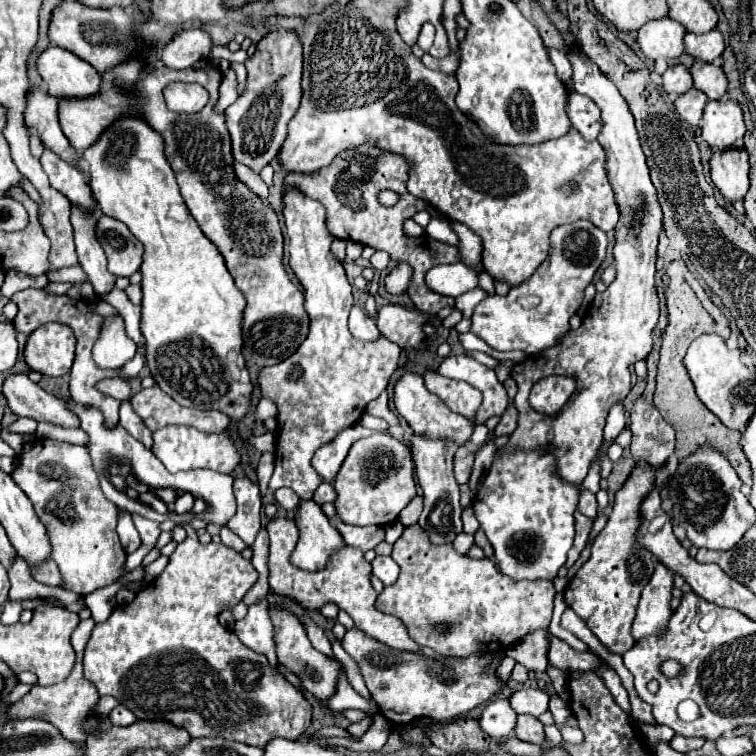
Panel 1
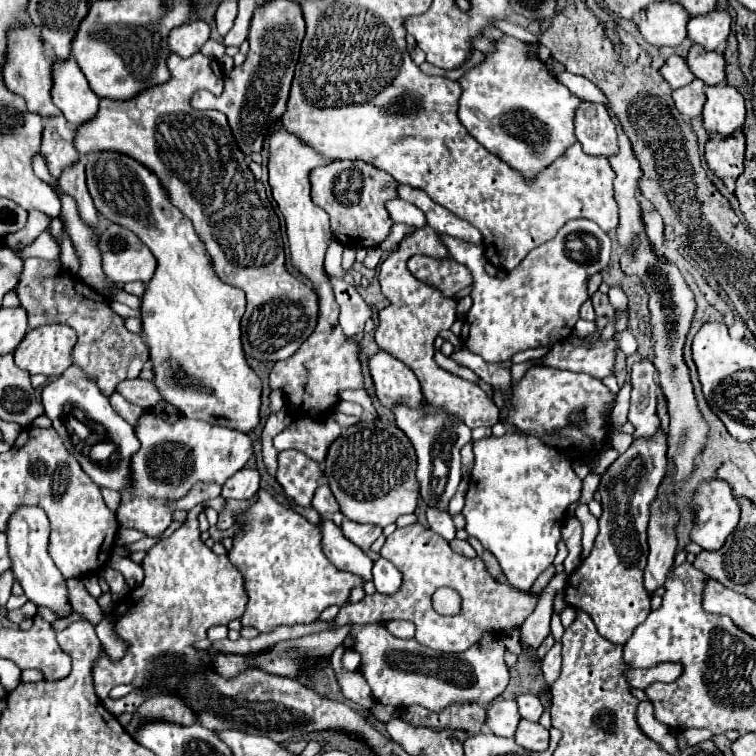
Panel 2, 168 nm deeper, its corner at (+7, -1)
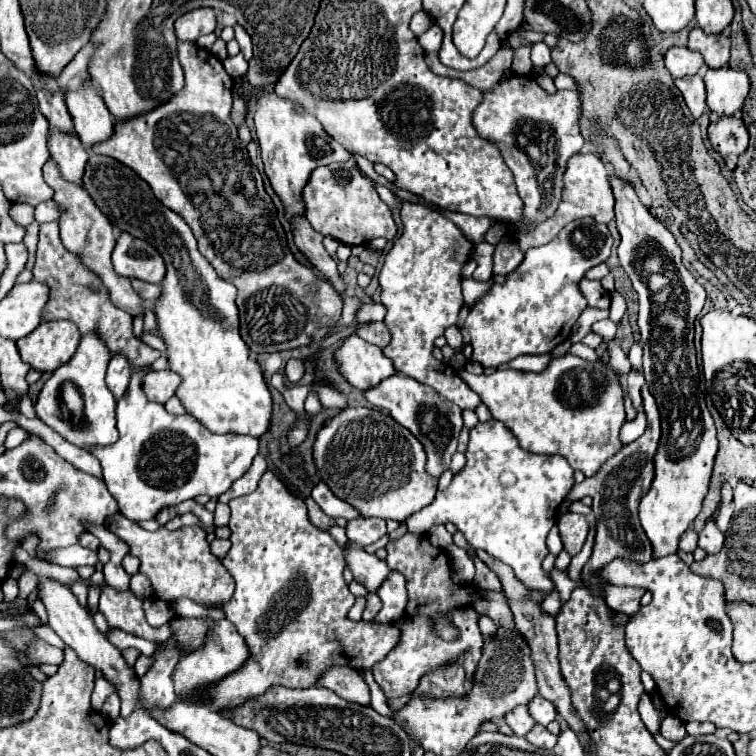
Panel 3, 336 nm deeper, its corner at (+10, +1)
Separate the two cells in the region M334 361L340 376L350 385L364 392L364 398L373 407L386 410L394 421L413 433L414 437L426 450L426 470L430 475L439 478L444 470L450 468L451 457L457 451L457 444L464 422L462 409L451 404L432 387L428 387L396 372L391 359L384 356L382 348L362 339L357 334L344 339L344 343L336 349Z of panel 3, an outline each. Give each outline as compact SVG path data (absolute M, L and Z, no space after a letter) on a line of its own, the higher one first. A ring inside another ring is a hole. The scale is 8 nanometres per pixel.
M357 334L344 339L344 343L334 353L334 361L340 376L363 392L397 374L391 359L384 356L382 348Z
M399 372L366 390L364 398L373 407L386 410L394 421L408 429L422 443L427 454L425 466L430 475L439 478L444 470L450 468L451 457L457 451L459 434L464 426L460 407L448 402L432 387Z

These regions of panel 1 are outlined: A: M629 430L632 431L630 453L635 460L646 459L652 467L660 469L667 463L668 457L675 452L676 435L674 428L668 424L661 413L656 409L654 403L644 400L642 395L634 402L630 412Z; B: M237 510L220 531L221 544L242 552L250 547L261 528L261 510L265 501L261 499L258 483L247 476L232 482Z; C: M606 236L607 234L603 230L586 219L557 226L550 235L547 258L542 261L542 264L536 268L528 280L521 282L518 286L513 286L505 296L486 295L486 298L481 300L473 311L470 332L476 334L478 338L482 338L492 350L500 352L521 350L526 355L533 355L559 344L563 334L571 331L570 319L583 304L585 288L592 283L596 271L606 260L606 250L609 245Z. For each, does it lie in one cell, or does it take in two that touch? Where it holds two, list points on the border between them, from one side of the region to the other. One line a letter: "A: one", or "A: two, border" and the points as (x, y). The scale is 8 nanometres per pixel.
A: one
B: two, border (225, 526), (237, 535), (247, 546)
C: one

